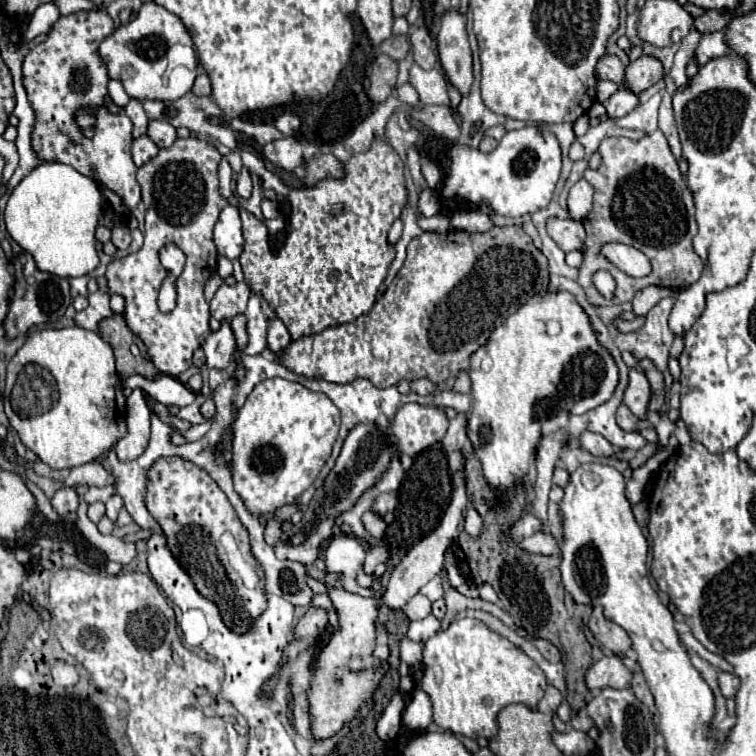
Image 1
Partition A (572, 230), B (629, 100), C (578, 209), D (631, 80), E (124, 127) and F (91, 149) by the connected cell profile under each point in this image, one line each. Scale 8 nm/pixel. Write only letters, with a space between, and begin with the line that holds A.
A
B
C
D
E F

